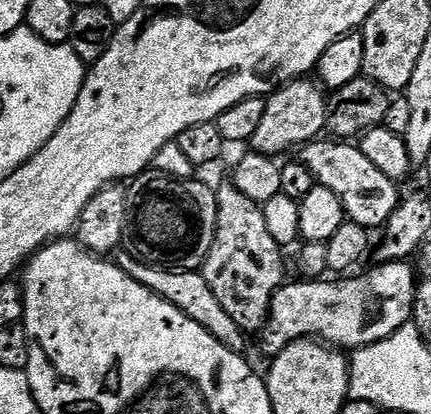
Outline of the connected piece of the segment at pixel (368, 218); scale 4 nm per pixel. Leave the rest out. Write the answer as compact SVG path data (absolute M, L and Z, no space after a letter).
M340 146L344 148L320 148L316 152L316 164L314 163L314 175L319 184L334 190L342 202L347 219L354 224L361 224L362 227L369 230L375 230L376 227L387 225L388 220L401 207L400 192L397 181L388 177L387 171L380 168L363 152L360 148L348 148L352 146Z

